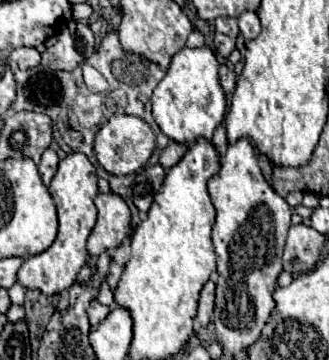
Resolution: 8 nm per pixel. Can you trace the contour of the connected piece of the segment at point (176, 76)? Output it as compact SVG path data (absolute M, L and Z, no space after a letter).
M206 45L180 49L152 95L152 115L162 129L176 143L194 143L198 137L212 139L214 129L226 115L226 93L218 79L218 59Z

